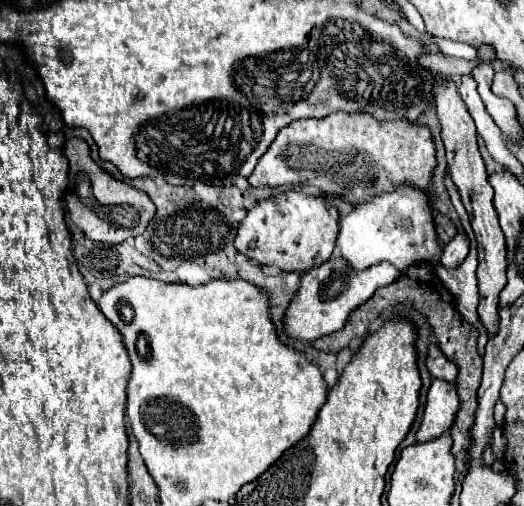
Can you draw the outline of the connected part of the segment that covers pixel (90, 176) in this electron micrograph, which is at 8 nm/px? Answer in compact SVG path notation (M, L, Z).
M79 137L69 139L63 149L65 149L65 157L69 159L71 189L65 195L65 203L67 203L71 221L79 229L83 229L89 239L107 241L109 245L117 245L117 243L123 243L127 237L141 235L157 211L151 197L141 189L135 189L123 181L117 181L113 175L101 169L91 159L91 149L85 143L85 139L79 139Z

